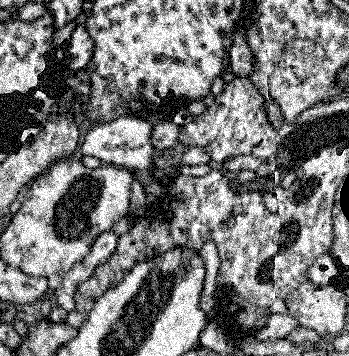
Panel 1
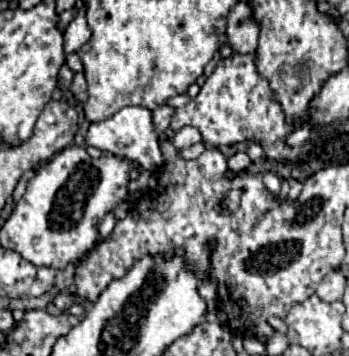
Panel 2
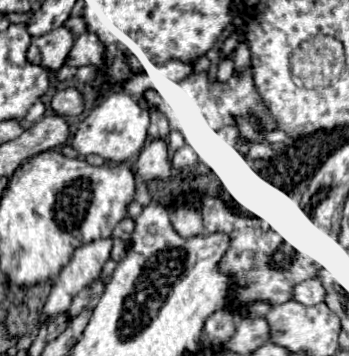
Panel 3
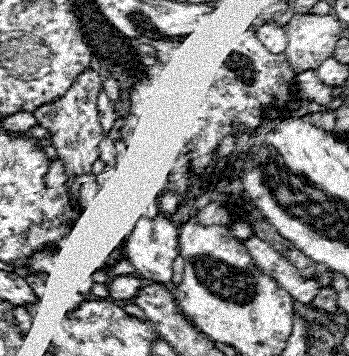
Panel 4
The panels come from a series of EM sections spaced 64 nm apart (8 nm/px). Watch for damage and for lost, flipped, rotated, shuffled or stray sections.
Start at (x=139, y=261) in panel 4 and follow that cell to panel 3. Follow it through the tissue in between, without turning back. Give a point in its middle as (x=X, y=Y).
(x=120, y=128)

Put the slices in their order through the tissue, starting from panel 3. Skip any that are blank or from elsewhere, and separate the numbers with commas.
3, 4, 1, 2

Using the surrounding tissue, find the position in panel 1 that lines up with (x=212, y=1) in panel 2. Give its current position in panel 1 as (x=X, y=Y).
(x=214, y=20)

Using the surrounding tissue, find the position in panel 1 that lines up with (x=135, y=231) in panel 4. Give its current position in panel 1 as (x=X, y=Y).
(x=138, y=121)

